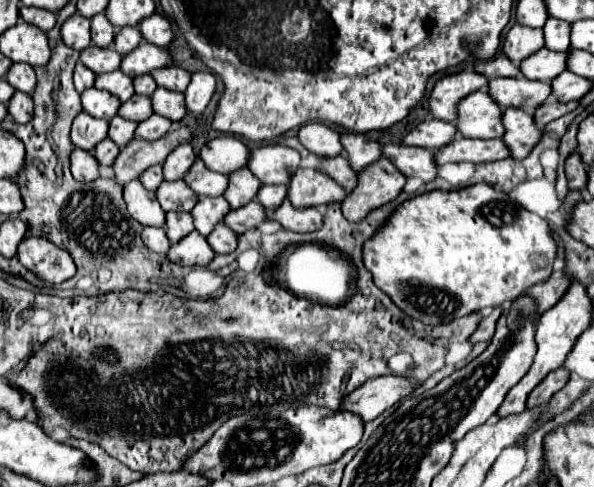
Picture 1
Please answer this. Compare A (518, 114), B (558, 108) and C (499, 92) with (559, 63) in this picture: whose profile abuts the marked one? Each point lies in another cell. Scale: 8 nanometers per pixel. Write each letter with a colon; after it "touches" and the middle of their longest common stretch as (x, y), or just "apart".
A: apart
B: apart
C: touches (535, 79)

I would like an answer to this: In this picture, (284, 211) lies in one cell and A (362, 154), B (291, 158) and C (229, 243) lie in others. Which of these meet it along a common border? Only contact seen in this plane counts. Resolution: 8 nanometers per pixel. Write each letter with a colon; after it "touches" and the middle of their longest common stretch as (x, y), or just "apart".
A: apart
B: apart
C: apart

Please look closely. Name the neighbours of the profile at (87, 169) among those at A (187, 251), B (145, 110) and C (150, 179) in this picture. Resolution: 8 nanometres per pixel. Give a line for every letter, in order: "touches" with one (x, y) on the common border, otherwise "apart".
A: apart
B: apart
C: apart

